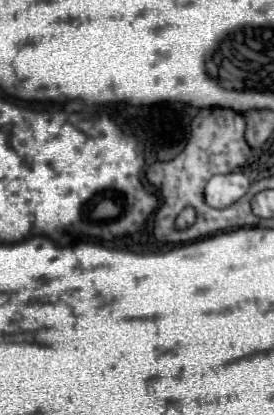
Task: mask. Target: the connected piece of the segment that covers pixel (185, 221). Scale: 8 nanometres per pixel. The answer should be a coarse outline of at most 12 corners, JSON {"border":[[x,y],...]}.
{"border":[[185,207],[175,219],[177,229],[187,229],[195,223],[193,207]]}

